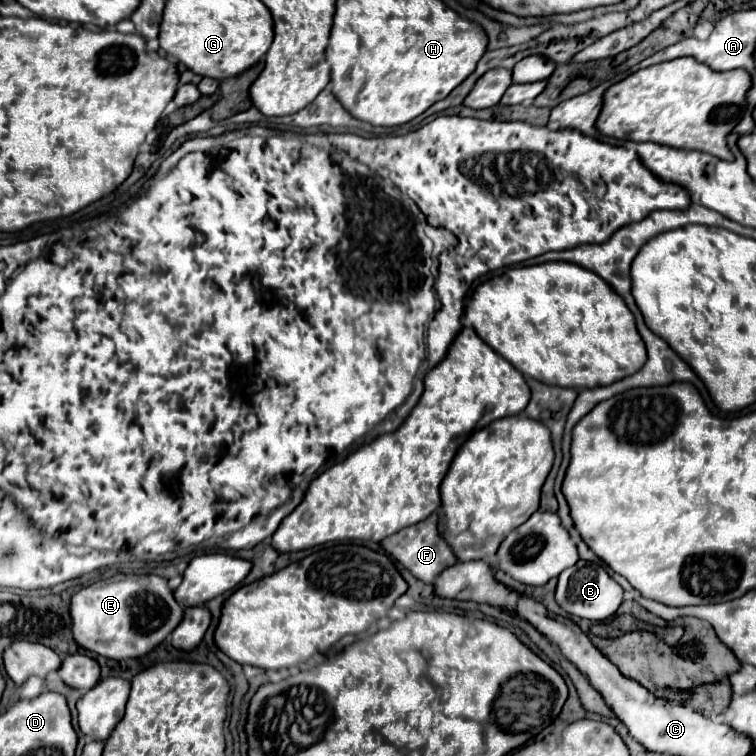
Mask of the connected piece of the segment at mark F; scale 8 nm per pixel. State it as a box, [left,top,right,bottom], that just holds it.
[382,513,456,583]

